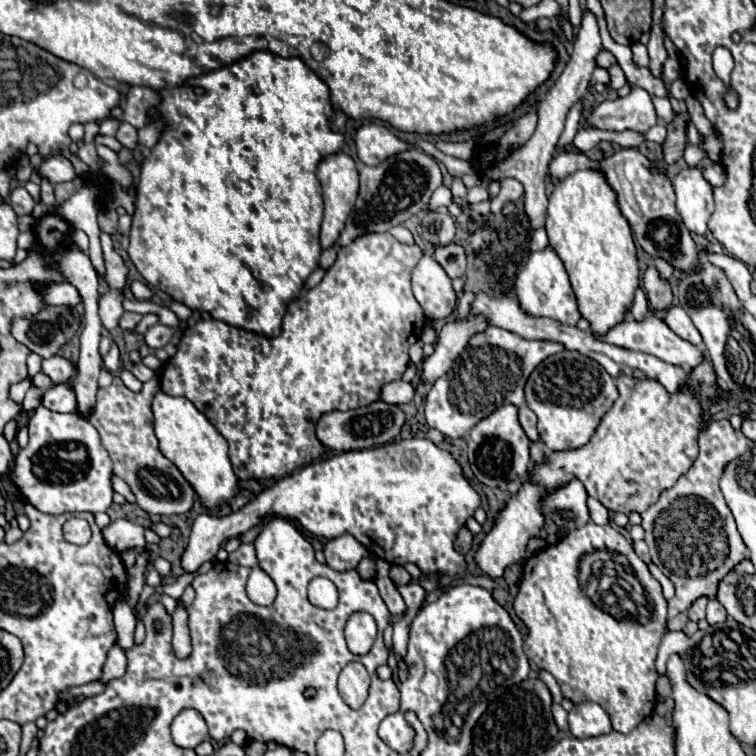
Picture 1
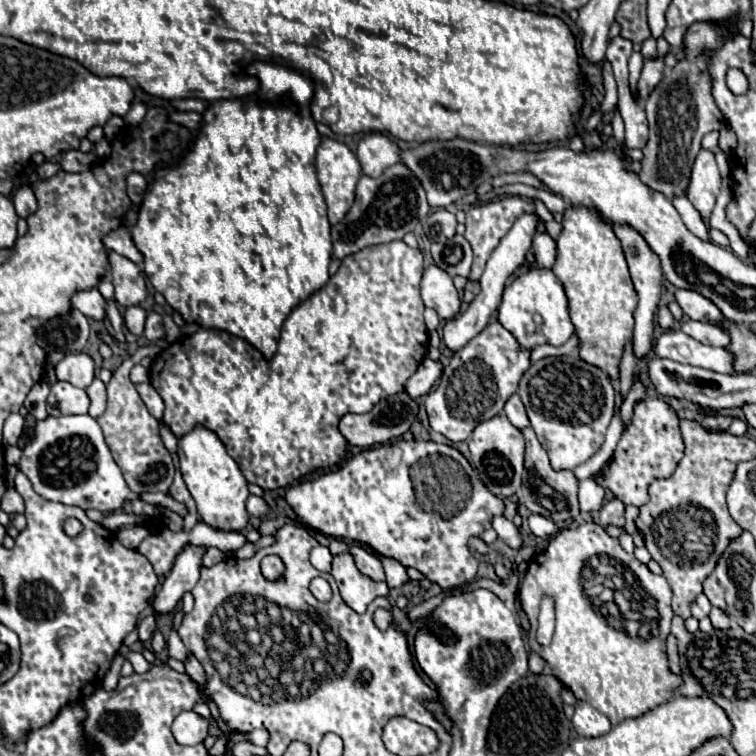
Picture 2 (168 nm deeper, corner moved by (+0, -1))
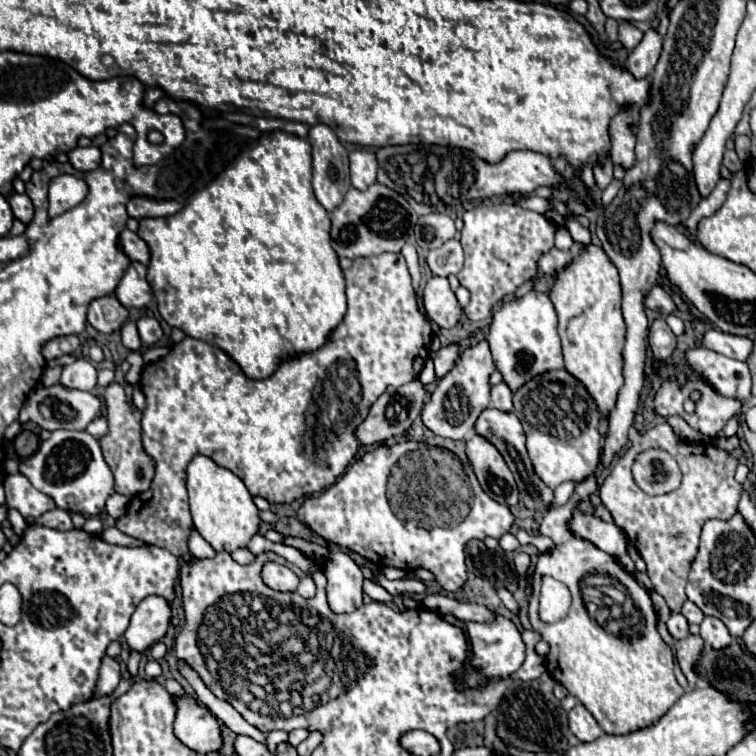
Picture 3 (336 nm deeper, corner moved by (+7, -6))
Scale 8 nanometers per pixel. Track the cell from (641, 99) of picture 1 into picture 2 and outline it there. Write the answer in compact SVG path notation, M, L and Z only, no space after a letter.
M658 58L658 60L646 60L644 62L644 70L642 70L642 76L638 80L638 86L636 86L636 102L642 102L648 98L648 94L656 88L656 84L662 80L662 74L664 74L664 60Z

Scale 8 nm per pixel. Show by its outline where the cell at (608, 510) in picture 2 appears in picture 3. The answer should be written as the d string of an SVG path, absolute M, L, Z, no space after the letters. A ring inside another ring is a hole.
M661 423L661 425L655 425L655 427L651 427L645 433L635 437L633 445L615 461L611 473L605 477L605 481L599 487L601 499L603 499L605 507L611 511L615 523L627 533L627 537L631 539L631 543L637 547L639 555L647 563L647 575L649 575L655 591L667 601L667 605L673 611L681 611L681 605L687 601L687 595L685 595L687 573L689 573L689 565L697 553L697 543L699 543L703 523L707 519L713 519L713 517L715 519L729 519L737 511L737 503L741 499L741 487L743 485L735 481L735 467L737 467L737 459L733 459L729 453L717 449L715 445L685 443L673 433L673 429L667 423ZM649 447L663 447L675 457L675 461L679 463L681 473L683 473L683 481L681 481L679 489L675 489L667 495L649 497L635 485L633 475L631 475L631 465L633 465L637 453L643 449L649 449Z

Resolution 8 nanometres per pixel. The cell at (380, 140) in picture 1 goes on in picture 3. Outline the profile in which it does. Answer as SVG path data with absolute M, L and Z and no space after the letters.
M355 149L349 153L349 169L351 169L351 185L359 191L365 191L375 183L377 177L377 159L367 149Z

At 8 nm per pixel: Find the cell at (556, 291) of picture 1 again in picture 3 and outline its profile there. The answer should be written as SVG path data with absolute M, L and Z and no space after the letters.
M529 291L519 301L503 303L489 327L487 343L497 371L503 375L503 381L513 393L529 379L543 375L545 371L563 369L561 341L557 335L557 313L545 293Z

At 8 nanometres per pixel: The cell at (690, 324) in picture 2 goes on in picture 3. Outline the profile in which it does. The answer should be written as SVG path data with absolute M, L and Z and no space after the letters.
M715 329L705 333L703 345L707 349L713 349L717 353L723 353L723 355L739 359L739 361L745 361L753 351L753 341L751 339L731 335L731 333L723 333L723 331L715 331Z

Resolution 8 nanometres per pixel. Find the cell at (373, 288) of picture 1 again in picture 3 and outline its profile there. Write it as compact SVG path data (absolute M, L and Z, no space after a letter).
M401 253L359 257L351 269L345 269L345 281L349 307L327 345L315 353L283 361L269 379L247 379L225 351L193 337L185 337L173 345L167 357L143 367L141 391L145 395L145 409L141 411L141 437L145 453L155 461L155 477L149 487L151 499L143 501L139 511L131 499L127 513L115 521L121 533L163 547L175 557L183 557L189 551L187 541L193 521L187 505L185 469L195 455L205 455L219 467L233 471L253 497L263 497L269 503L293 503L295 499L315 495L345 471L361 445L353 435L355 429L389 385L397 387L419 377L433 339L431 323L417 307L417 293Z

